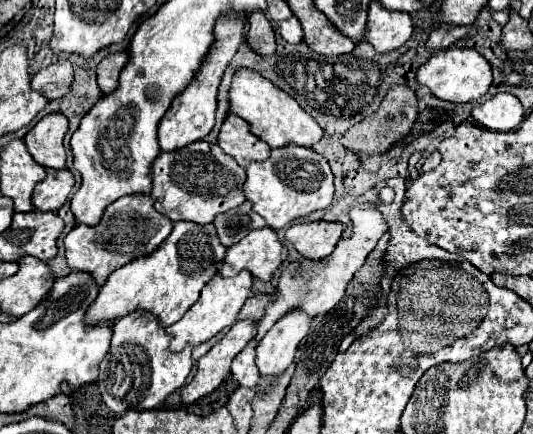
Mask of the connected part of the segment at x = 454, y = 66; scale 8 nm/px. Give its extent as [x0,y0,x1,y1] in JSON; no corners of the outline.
[415,48,491,102]

